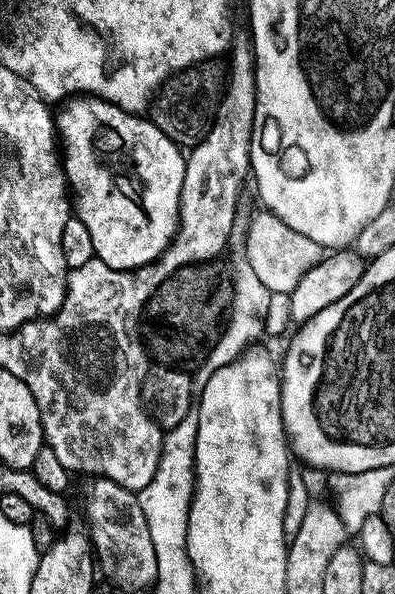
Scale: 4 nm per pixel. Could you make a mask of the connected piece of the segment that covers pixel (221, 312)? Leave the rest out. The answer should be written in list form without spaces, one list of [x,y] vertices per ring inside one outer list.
[[[218,259],[205,260],[202,264],[185,264],[169,278],[157,286],[157,290],[141,309],[137,320],[137,332],[150,359],[164,368],[195,370],[206,360],[213,346],[223,335],[225,321],[231,311],[231,301],[235,298],[235,285],[232,273]]]

